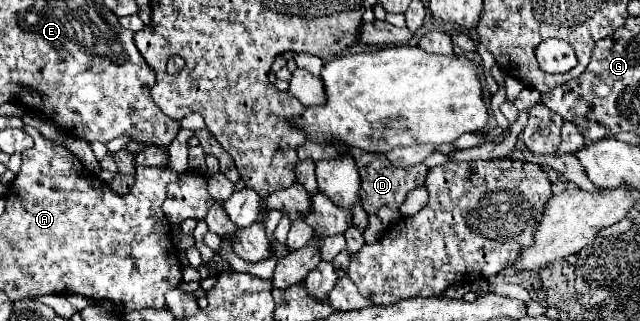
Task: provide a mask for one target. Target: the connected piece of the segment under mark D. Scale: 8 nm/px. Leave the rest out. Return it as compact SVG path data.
M352 148L348 152L356 160L356 166L358 166L361 180L360 198L362 198L362 206L366 212L378 212L382 206L398 210L400 204L404 204L406 194L410 190L422 186L422 182L426 180L426 174L428 174L426 164L418 164L418 166L410 166L410 168L398 168L398 166L390 164L390 160L384 154L370 154L370 152L352 150Z

